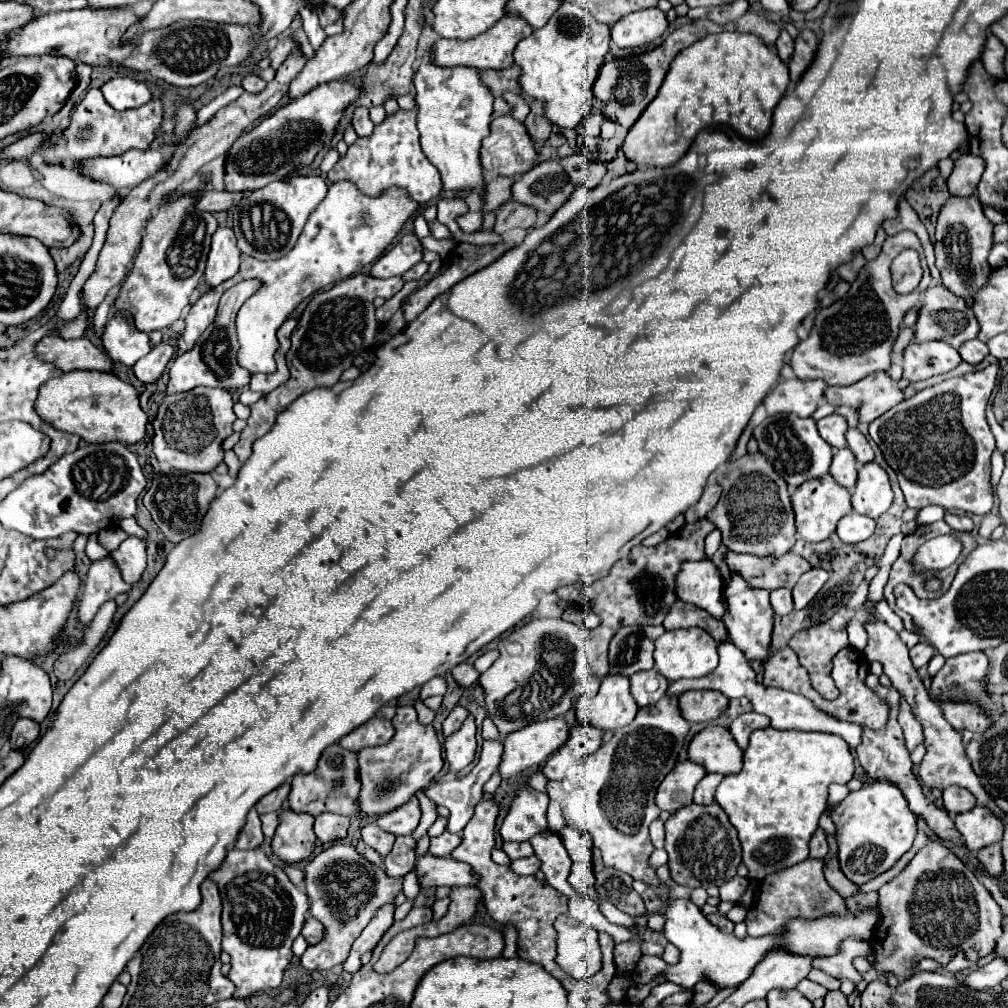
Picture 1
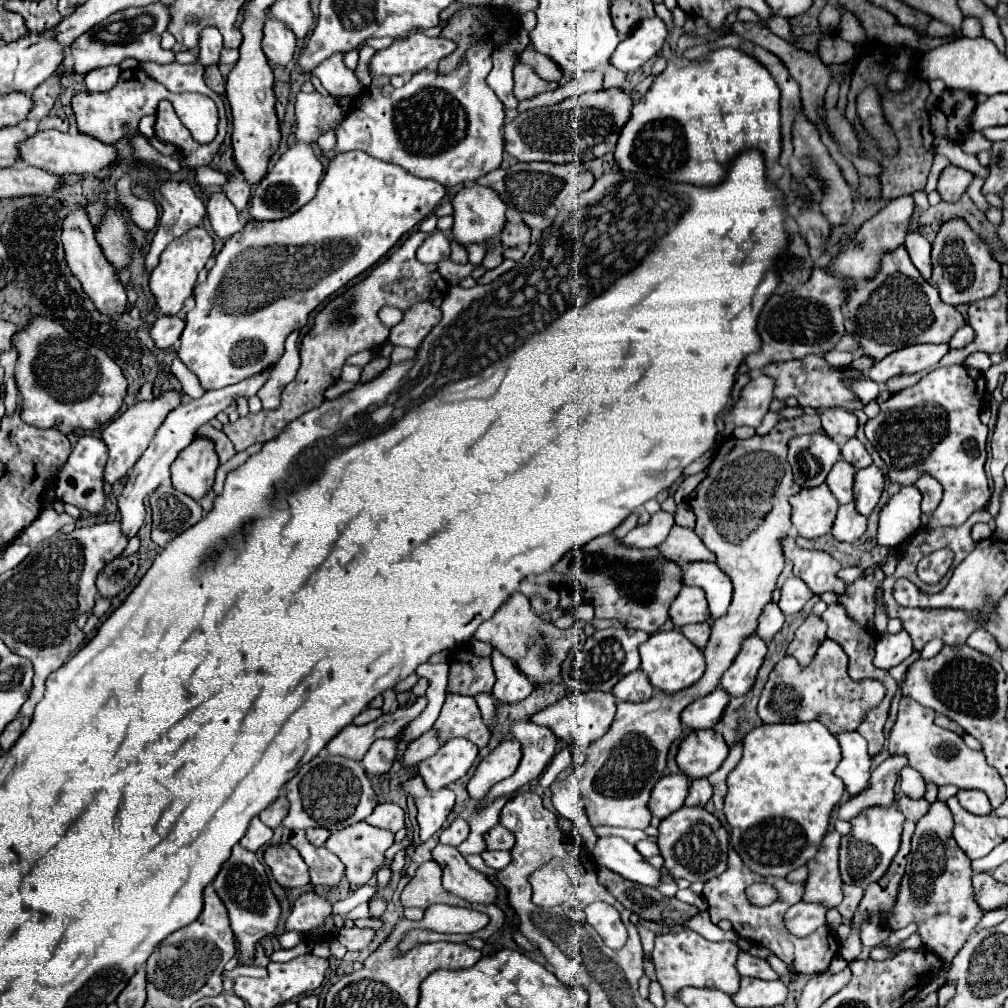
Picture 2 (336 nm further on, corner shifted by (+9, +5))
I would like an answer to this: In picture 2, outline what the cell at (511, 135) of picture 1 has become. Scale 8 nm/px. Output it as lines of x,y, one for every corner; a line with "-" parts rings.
602,89
572,99
564,99
558,105
538,107
524,113
510,123
504,123
504,151
516,161
548,161
548,163
572,163
586,161
588,149
602,145
602,155
614,151
620,127
628,121
632,99
620,89

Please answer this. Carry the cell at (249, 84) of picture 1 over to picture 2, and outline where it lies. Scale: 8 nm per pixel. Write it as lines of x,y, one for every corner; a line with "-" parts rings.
206,27
200,35
200,63
202,65
218,65
220,51
224,49
222,35
214,27

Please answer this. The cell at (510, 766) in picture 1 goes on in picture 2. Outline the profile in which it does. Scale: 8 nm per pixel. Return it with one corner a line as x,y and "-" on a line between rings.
514,737
504,739
494,751
490,751
476,767
476,773
468,781
468,793
472,801
484,799
492,785
510,777
522,759
522,745

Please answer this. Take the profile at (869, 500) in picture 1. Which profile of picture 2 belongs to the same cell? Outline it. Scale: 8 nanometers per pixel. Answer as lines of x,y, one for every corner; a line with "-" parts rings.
876,465
860,469
854,477
854,503
862,515
870,515
880,501
884,489
884,477

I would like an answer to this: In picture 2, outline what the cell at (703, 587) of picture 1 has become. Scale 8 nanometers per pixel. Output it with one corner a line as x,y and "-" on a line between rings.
682,587
678,597
670,605
670,619
676,627
708,621
706,593
700,587

